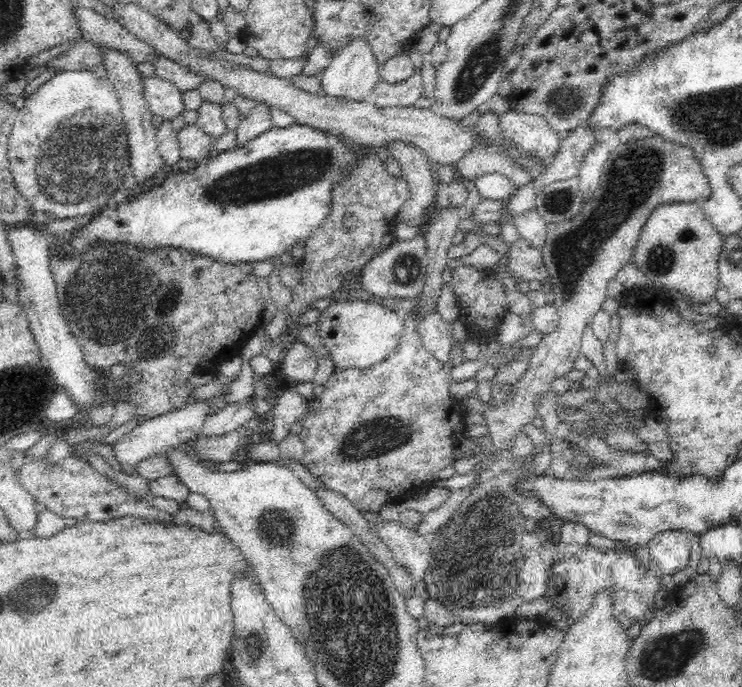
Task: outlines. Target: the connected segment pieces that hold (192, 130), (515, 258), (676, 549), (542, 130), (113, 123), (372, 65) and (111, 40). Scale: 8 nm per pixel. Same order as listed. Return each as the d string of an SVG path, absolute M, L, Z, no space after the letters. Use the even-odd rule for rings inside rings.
M196 124L185 126L177 132L181 161L193 165L204 161L213 150L214 138L208 136Z
M518 239L514 243L510 244L510 264L507 267L512 269L512 276L516 280L532 281L536 280L539 284L546 282L550 283L550 274L547 272L545 263L543 262L543 252L534 247L530 241L526 239Z
M684 529L659 532L650 544L651 568L662 575L680 572L691 559L691 544Z
M508 110L501 116L501 134L515 146L533 152L535 158L548 162L555 157L562 140L539 115Z
M93 70L59 71L25 100L10 134L8 159L14 187L18 195L28 201L32 211L64 220L92 214L111 200L130 170L131 153L122 116L113 85L96 77ZM106 100L112 102L116 110L114 116L108 116L108 112L102 112L100 106L96 106Z
M356 38L348 46L344 46L344 50L340 50L338 55L330 58L322 74L321 92L324 95L344 98L352 102L363 101L364 96L373 92L373 86L382 79L379 70L375 54L366 39Z
M74 6L74 15L80 19L80 33L83 40L92 41L99 47L114 47L114 49L132 57L136 63L154 62L156 49L140 40L135 34L128 32L114 19L106 19L93 9Z

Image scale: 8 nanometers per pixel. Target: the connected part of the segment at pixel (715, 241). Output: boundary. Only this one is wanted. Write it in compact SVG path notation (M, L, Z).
M696 202L656 206L646 220L634 246L631 263L644 272L658 290L671 289L684 294L693 308L711 300L718 290L719 257L724 238L707 219Z

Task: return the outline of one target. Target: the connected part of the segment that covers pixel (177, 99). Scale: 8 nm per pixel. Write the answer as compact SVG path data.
M140 76L144 85L144 96L155 116L173 121L185 112L183 92L170 81L156 76Z

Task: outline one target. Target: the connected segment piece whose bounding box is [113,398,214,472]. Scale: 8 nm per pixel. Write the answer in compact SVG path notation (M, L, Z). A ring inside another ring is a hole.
M200 400L198 403L188 404L178 410L166 412L156 418L144 421L136 425L130 432L122 435L113 444L114 458L120 464L120 470L132 470L138 466L144 458L154 455L164 455L164 452L172 446L182 445L189 439L194 439L199 435L199 428L208 418L208 411L212 400Z

